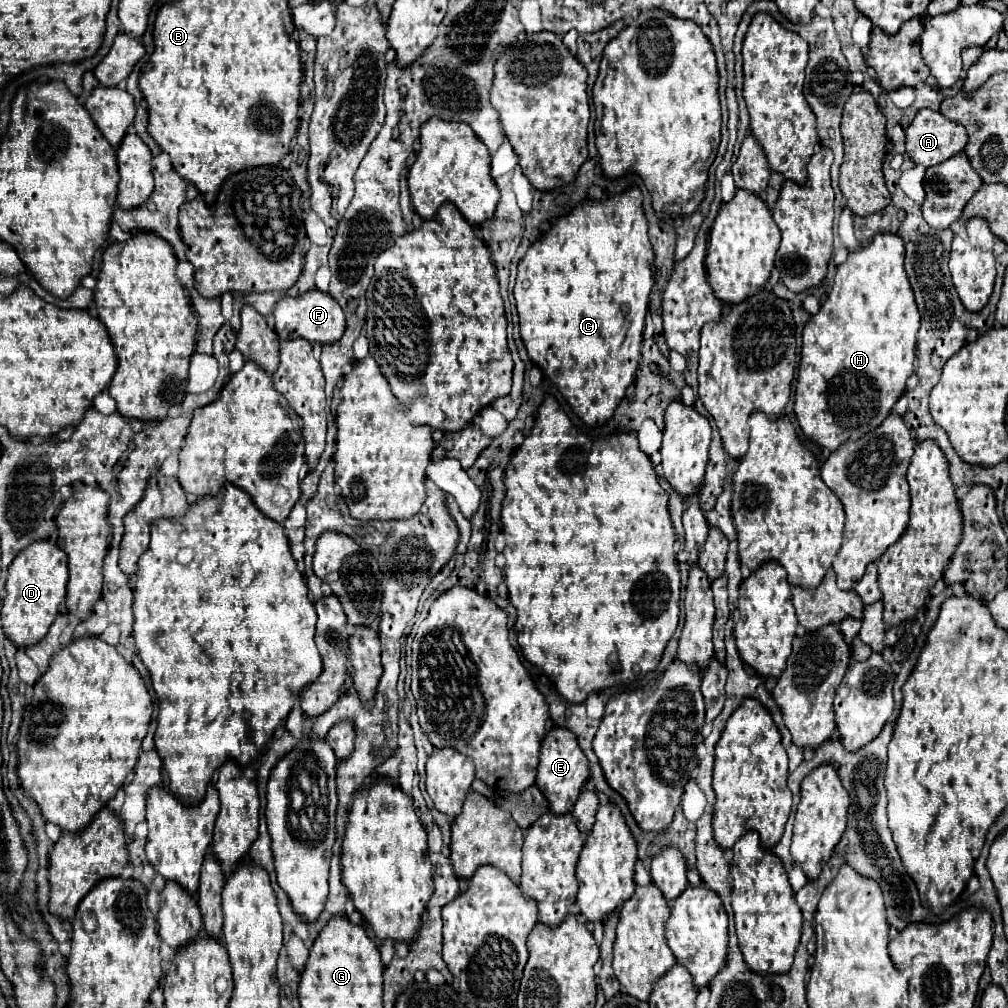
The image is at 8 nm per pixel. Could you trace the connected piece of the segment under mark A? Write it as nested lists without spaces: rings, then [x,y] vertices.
[[[920,109],[906,129],[906,151],[916,165],[924,167],[944,163],[966,143],[966,129],[932,109]]]

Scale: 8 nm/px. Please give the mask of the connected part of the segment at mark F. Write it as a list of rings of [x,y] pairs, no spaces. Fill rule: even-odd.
[[[310,289],[300,297],[282,297],[274,305],[274,317],[276,317],[276,333],[280,339],[294,339],[294,337],[304,337],[312,343],[334,343],[342,337],[346,323],[344,323],[344,313],[334,297],[330,297],[324,291]]]

